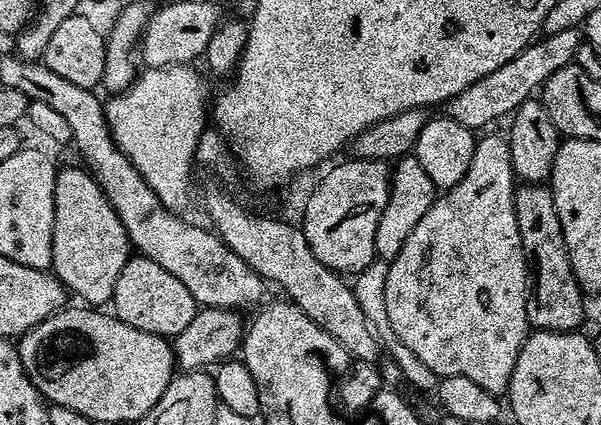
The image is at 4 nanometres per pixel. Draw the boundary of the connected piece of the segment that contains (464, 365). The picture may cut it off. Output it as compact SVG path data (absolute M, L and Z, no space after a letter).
M501 133L487 134L475 143L473 160L469 164L469 172L461 176L461 180L451 190L444 190L436 197L435 202L417 220L417 228L409 232L409 240L401 244L401 252L397 252L395 258L390 259L385 276L385 312L389 312L389 324L393 324L393 332L417 356L417 360L422 360L440 378L449 376L465 376L469 380L481 384L485 392L496 396L503 396L507 393L507 385L513 376L513 364L517 364L517 356L525 344L529 333L529 323L527 321L527 297L528 278L526 268L526 256L522 250L520 229L517 228L517 212L515 211L515 191L517 189L517 179L511 167L511 157L509 156L509 144L506 137Z

